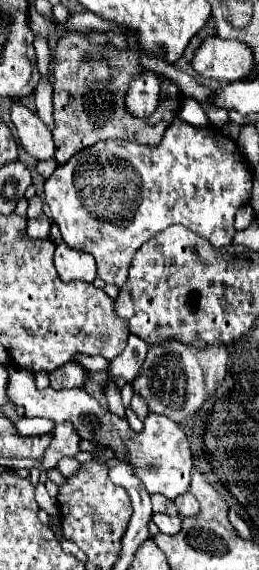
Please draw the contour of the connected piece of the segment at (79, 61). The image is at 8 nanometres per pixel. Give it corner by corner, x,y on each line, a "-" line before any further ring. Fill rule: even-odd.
103,32
89,34
67,34
57,42
53,50
53,122
55,122
55,160
57,164
65,164
75,152
99,142
99,140
129,140
139,144
157,146
171,124
171,120
179,114
183,94
179,86
171,80
163,82
163,100
159,110
149,118
135,118
125,112
125,92
129,82
143,72
145,68
139,62
139,50
119,52
107,44
-
107,48
109,62
103,64
85,64
85,52
99,52

